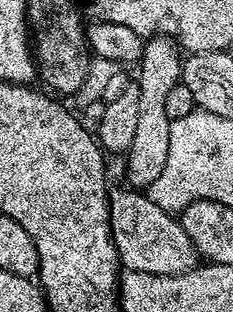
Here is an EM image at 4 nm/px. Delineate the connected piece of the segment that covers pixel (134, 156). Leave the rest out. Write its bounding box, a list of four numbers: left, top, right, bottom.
[125,37,182,189]

